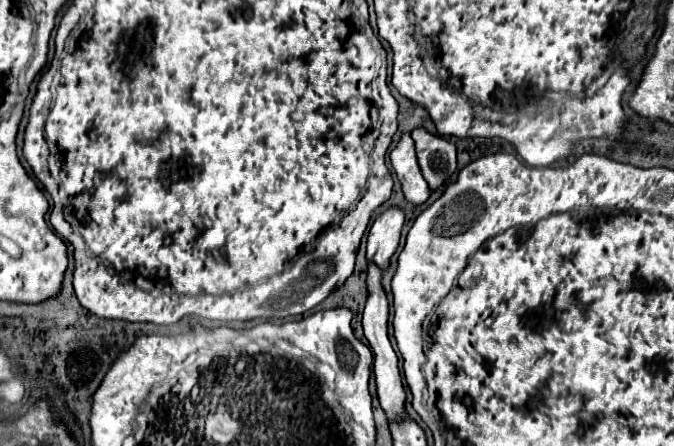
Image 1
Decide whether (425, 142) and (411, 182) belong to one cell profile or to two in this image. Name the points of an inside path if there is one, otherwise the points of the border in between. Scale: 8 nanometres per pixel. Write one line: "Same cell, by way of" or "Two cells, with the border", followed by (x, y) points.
Two cells, with the border (411, 132), (420, 170), (431, 190)

